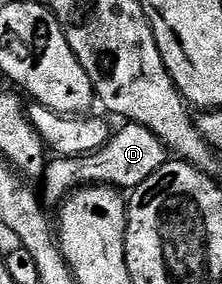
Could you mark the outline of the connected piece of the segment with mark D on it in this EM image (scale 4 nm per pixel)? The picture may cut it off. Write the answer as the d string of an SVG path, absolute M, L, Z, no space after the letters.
M131 122L121 127L123 128L117 129L112 134L106 145L89 156L52 158L44 166L43 176L39 183L41 184L39 193L44 202L60 204L79 188L92 184L130 191L140 186L145 179L169 160L167 146L161 143L148 128Z

